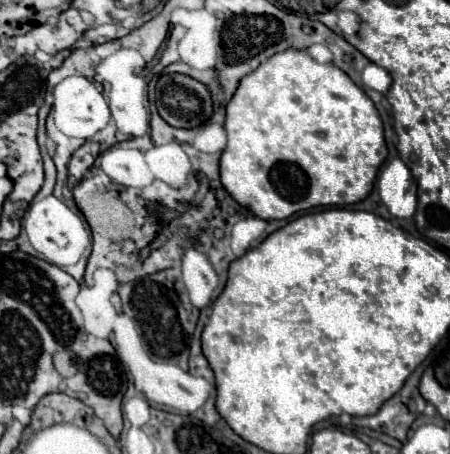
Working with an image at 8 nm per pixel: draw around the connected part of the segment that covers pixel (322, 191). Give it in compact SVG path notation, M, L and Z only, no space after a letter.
M282 51L246 75L226 107L228 143L220 159L220 177L226 191L256 217L288 219L312 207L342 207L362 201L374 185L382 163L388 157L380 115L370 97L336 65L316 63L306 51Z

